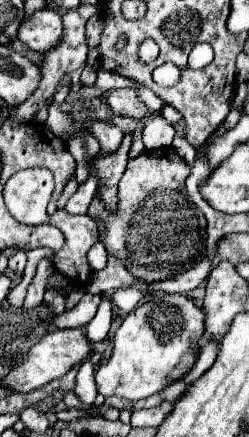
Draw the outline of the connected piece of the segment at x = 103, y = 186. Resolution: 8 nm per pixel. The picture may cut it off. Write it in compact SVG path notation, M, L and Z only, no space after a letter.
M134 133L124 135L124 143L118 149L118 155L96 153L94 157L88 159L88 171L98 179L96 197L106 205L110 213L116 213L118 209L118 181L126 171L128 149L132 145L132 139L134 139Z

